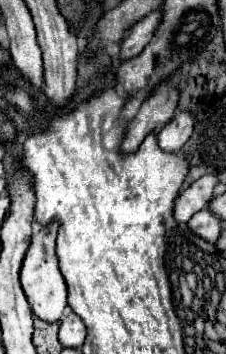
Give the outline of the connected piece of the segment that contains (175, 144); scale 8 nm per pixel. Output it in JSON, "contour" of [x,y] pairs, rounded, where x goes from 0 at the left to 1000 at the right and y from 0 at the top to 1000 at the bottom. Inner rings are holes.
{"contour":[[[779,322],[708,373],[699,373],[699,412],[726,429],[796,429],[796,418],[832,401],[850,379],[858,333],[850,322]]]}

